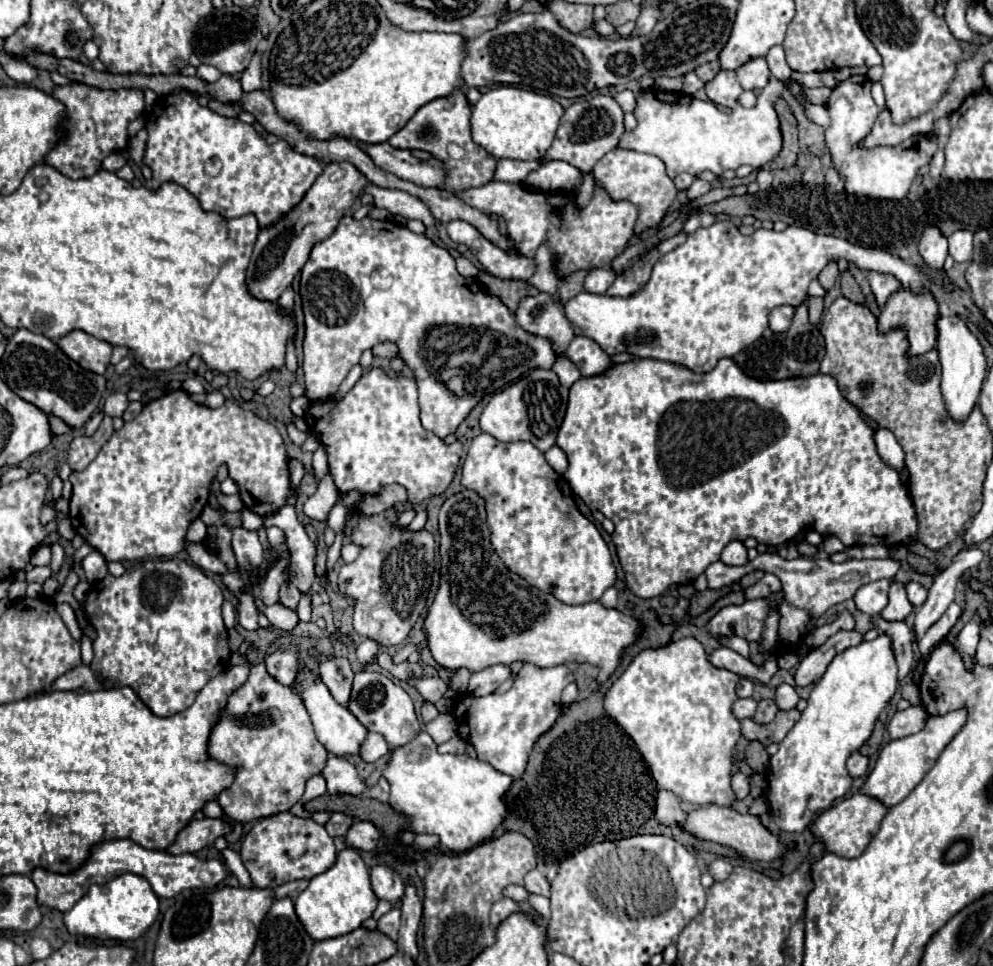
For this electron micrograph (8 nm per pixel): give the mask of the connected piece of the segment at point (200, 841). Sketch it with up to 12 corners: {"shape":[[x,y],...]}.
{"shape":[[223,818],[191,820],[167,848],[199,852],[233,830]]}

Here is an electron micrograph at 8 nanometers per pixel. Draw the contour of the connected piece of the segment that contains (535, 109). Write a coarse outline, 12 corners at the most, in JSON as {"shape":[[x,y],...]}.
{"shape":[[499,86],[473,106],[473,140],[491,156],[539,160],[563,106]]}

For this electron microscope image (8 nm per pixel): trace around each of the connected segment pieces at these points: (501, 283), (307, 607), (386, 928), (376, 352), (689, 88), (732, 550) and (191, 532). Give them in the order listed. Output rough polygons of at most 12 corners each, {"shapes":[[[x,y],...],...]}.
{"shapes":[[[487,272],[477,278],[513,312],[523,296],[539,292],[525,280],[499,280]],[[303,594],[297,604],[301,622],[311,620],[311,594]],[[391,908],[377,920],[377,930],[397,940],[401,910]],[[391,342],[377,344],[373,356],[395,358],[399,350]],[[697,74],[683,78],[683,92],[693,96],[703,82]],[[743,542],[727,544],[721,562],[729,566],[747,562]],[[197,518],[187,528],[187,540],[201,544],[207,528]]]}

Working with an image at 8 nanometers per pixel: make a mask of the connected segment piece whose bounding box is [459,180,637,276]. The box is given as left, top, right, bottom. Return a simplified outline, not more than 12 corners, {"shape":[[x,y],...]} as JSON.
{"shape":[[497,180],[459,198],[499,214],[521,256],[545,242],[559,276],[609,268],[635,206]]}

